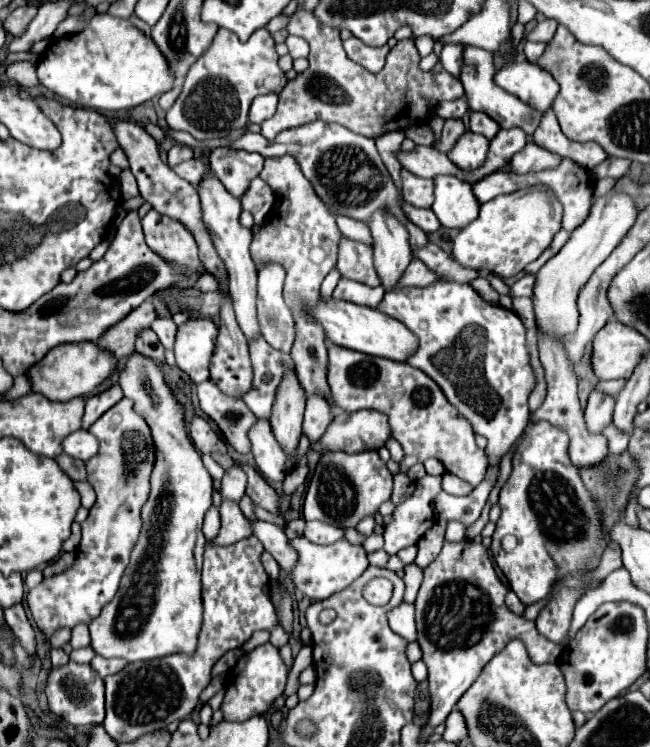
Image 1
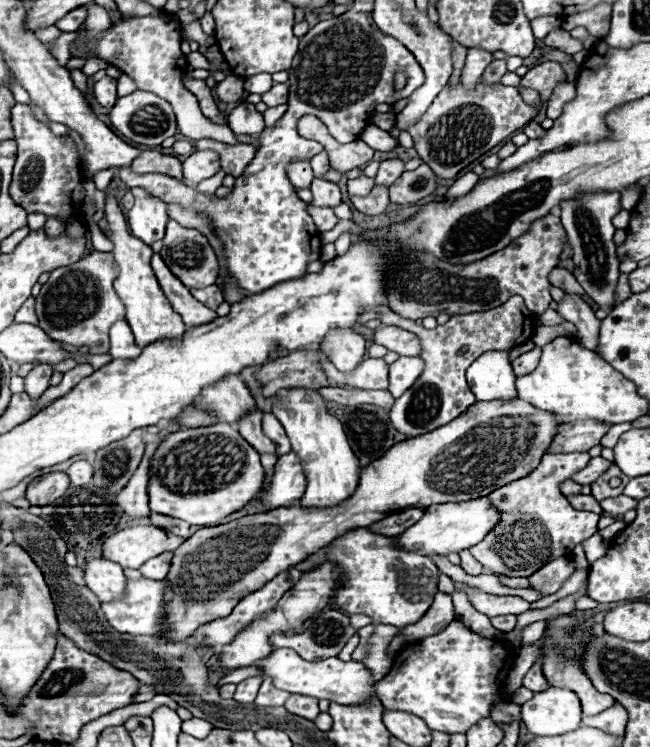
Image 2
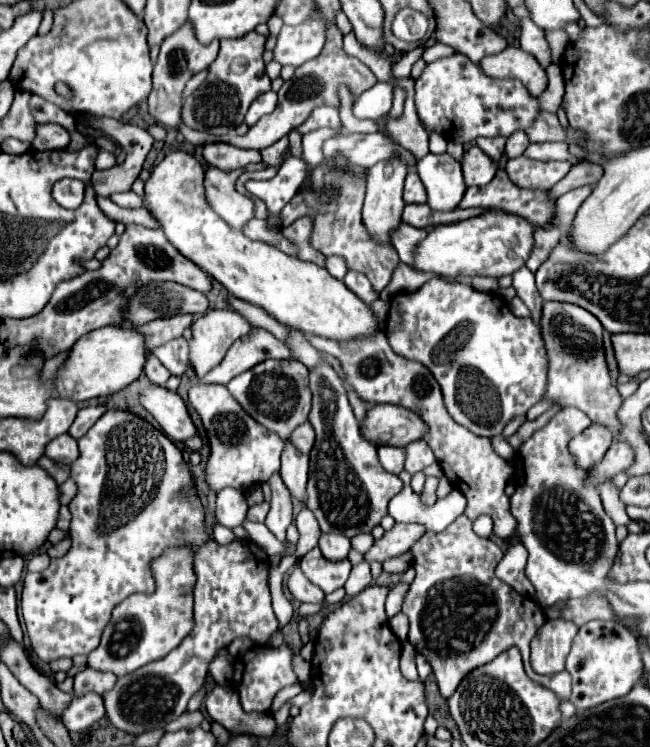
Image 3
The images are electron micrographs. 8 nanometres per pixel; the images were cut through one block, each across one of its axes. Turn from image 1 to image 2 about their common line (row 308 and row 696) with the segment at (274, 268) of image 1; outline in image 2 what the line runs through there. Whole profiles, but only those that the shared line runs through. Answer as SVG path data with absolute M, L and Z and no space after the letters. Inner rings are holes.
M264 678L262 688L260 688L254 704L258 704L258 706L284 706L284 702L288 700L288 696L290 696L288 692L278 690L272 684L272 678Z

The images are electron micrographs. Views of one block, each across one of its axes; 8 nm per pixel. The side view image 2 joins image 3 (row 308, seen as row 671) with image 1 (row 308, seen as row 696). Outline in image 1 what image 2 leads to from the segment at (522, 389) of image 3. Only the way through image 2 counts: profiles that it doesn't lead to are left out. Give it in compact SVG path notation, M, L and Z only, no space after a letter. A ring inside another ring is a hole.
M436 282L424 288L408 286L390 290L384 294L378 310L400 320L420 338L420 348L408 360L408 364L426 372L442 388L442 392L458 408L458 412L472 424L474 432L488 438L486 446L488 466L496 466L496 470L500 470L502 456L510 452L512 444L522 436L528 424L530 418L528 396L536 386L536 378L528 362L526 328L522 320L512 310L492 306L486 300L482 300L480 294L470 284L456 284L456 282Z

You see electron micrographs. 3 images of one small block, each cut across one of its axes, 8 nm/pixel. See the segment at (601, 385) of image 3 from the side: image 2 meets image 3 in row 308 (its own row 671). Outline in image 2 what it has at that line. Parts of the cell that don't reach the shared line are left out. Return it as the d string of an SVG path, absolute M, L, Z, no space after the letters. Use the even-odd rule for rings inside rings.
M570 612L570 614L560 614L560 616L552 616L546 622L546 630L544 630L544 636L542 636L542 654L544 654L544 662L542 662L542 670L544 670L544 676L546 680L550 682L550 686L556 686L556 688L568 688L568 690L574 690L582 702L582 710L586 716L594 716L594 714L600 714L604 710L608 710L612 704L616 704L616 700L608 694L602 694L594 688L592 680L584 674L582 670L582 656L586 652L586 646L590 644L590 640L594 638L594 634L590 632L590 628L580 628L580 638L574 636L576 628L582 626L582 622L578 620L578 614L576 612Z

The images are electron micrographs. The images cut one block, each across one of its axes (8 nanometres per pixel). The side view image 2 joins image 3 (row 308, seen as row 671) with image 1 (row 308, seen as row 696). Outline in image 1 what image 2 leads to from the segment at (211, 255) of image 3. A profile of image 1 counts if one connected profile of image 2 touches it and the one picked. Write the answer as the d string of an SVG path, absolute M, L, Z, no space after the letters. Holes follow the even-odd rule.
M330 298L328 302L320 300L318 306L312 310L312 316L324 328L328 338L344 348L388 358L394 362L406 362L418 350L418 338L414 332L410 332L402 322L390 318L388 314L382 314L380 310L368 306L358 306L352 302L340 302Z

